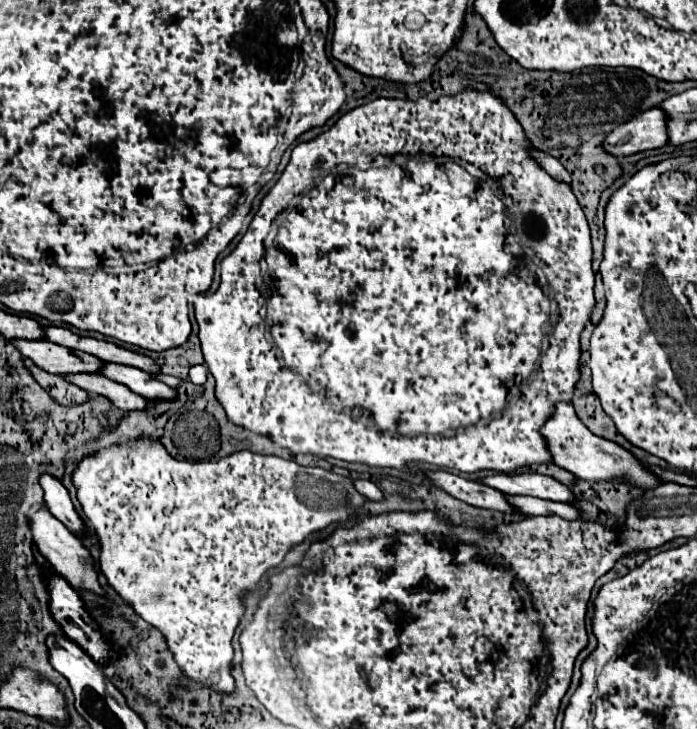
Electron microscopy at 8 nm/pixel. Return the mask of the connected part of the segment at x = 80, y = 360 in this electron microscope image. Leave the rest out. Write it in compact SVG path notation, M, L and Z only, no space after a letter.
M9 339L23 357L29 357L37 367L63 375L69 371L97 371L97 363L101 363L97 357L83 353L83 351L73 351L57 343L49 343L47 339Z

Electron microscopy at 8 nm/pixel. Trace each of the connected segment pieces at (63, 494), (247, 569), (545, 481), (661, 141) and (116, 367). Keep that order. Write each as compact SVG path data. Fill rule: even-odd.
M43 473L39 475L39 485L45 491L45 503L49 505L49 511L53 511L53 515L57 515L57 519L61 519L61 523L65 523L65 527L69 527L73 533L81 533L83 521L77 515L63 483L57 477Z
M143 435L121 445L109 445L85 455L73 469L77 499L99 541L99 569L133 611L161 631L169 653L187 679L217 693L233 695L237 691L231 675L233 635L245 613L243 597L255 591L261 577L275 569L307 535L331 523L349 521L367 503L367 497L355 489L351 477L323 467L303 467L295 461L251 451L235 451L215 463L179 461L167 449L153 449L151 441L153 437ZM197 481L201 487L193 493Z
M521 473L521 475L489 475L483 479L483 483L509 493L509 495L531 495L551 501L563 501L563 503L575 503L575 493L571 487L559 483L553 477L537 475L537 473Z
M653 107L613 129L605 139L605 151L619 157L663 147L669 141L667 121L669 117L665 115L665 111L661 107Z
M101 363L101 373L117 383L127 385L131 391L145 399L173 399L175 389L167 387L165 383L153 379L149 373L139 371L131 365L121 363Z

